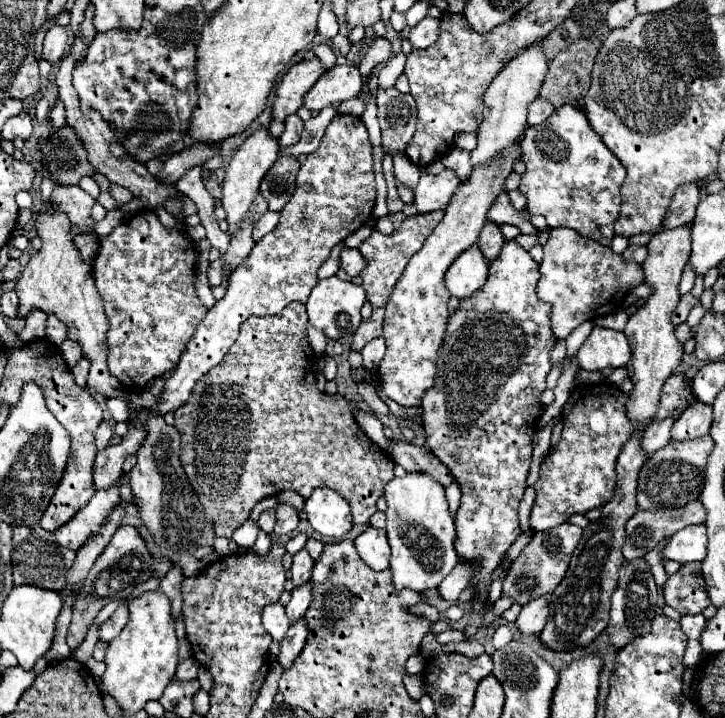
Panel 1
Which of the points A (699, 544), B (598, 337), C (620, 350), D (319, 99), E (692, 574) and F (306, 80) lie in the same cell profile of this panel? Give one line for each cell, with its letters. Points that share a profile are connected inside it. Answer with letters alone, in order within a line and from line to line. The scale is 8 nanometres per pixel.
A
B C
D
E
F

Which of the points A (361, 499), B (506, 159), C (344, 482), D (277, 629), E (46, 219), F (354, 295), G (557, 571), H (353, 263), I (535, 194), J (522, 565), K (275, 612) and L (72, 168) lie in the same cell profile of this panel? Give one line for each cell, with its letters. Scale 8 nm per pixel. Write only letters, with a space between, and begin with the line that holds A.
A C
B
D K
E
F
G J
H
I
L

